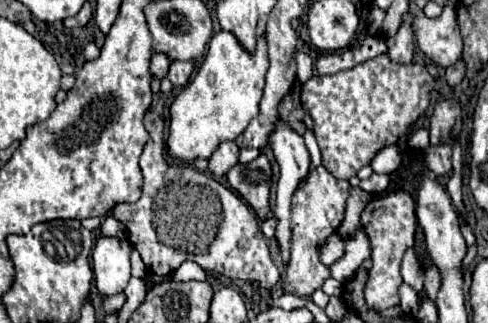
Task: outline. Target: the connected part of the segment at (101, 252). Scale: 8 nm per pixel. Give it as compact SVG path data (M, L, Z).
M99 238L91 262L93 262L93 276L99 294L115 296L127 288L131 278L131 264L129 264L131 244L121 242L117 238Z

